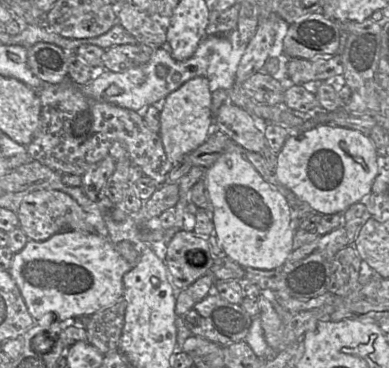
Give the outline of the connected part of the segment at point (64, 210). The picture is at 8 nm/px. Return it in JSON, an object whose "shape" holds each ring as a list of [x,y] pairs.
{"shape":[[[41,189],[27,194],[17,212],[19,227],[28,240],[44,241],[65,231],[95,233],[93,226],[86,220],[86,211],[69,194],[58,189]]]}

